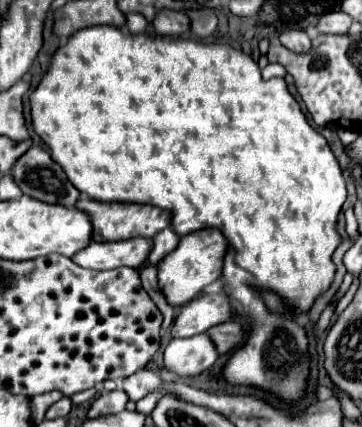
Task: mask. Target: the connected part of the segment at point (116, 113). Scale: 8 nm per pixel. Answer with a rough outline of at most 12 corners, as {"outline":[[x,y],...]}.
{"outline":[[76,31],[30,95],[78,191],[228,237],[224,367],[284,403],[340,165],[230,45]]}

